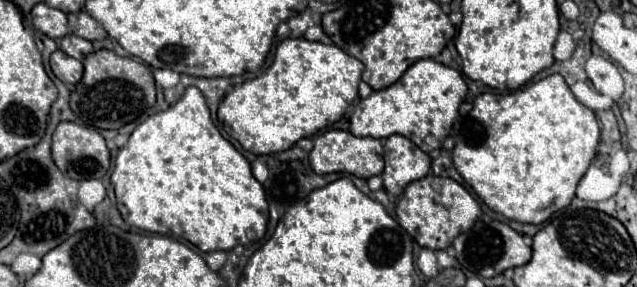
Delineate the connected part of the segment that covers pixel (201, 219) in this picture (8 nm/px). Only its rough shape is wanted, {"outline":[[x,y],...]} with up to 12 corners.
{"outline":[[206,99],[132,131],[126,223],[202,253],[260,241],[268,201]]}

